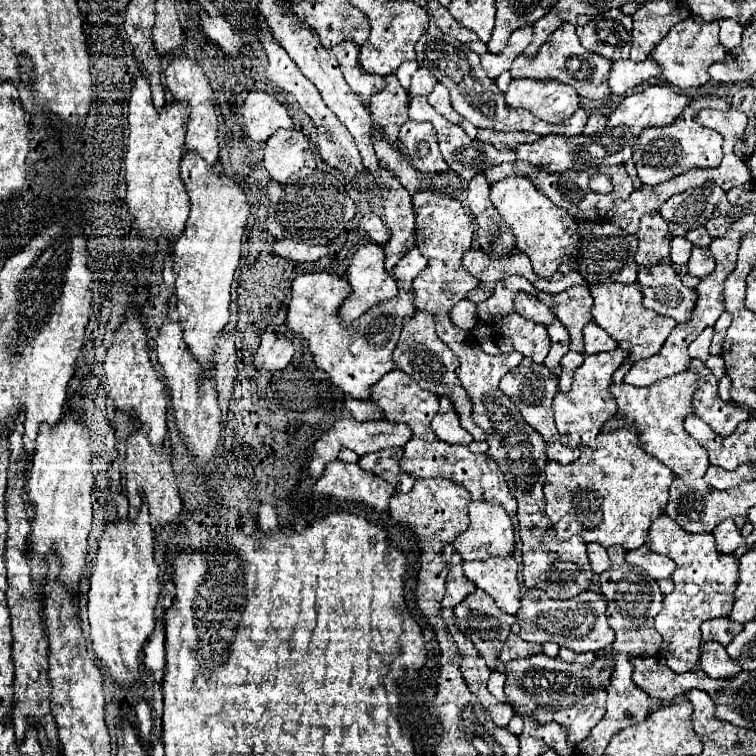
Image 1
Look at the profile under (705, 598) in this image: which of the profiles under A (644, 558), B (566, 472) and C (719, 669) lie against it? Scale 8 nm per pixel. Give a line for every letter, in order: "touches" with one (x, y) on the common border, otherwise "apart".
A: touches (663, 555)
B: touches (652, 523)
C: touches (700, 650)

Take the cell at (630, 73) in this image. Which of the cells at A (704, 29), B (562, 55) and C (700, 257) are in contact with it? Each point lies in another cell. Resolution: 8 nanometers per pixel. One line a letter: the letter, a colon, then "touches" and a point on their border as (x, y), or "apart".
A: touches (659, 65)
B: touches (607, 78)
C: apart

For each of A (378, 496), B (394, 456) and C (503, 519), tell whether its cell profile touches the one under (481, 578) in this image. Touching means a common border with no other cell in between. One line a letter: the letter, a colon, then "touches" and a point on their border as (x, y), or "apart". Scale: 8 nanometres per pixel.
A: apart
B: apart
C: touches (489, 558)

